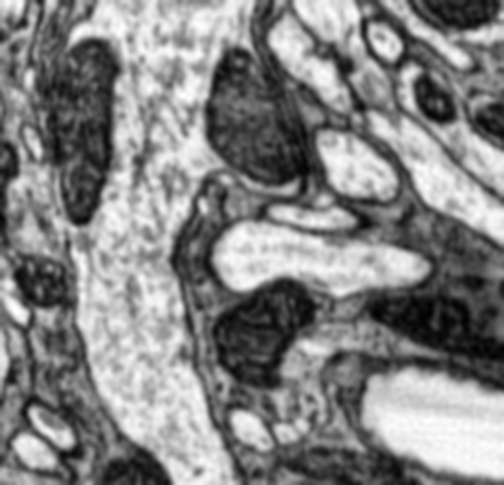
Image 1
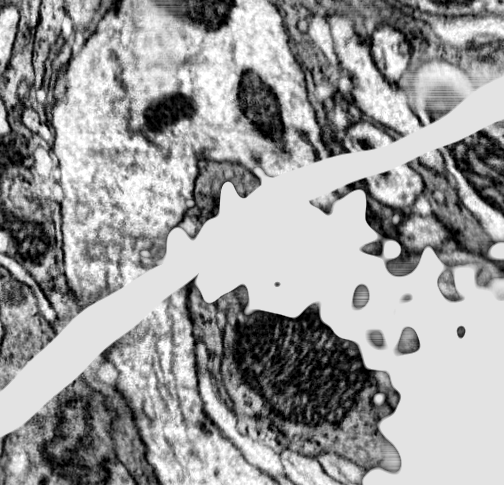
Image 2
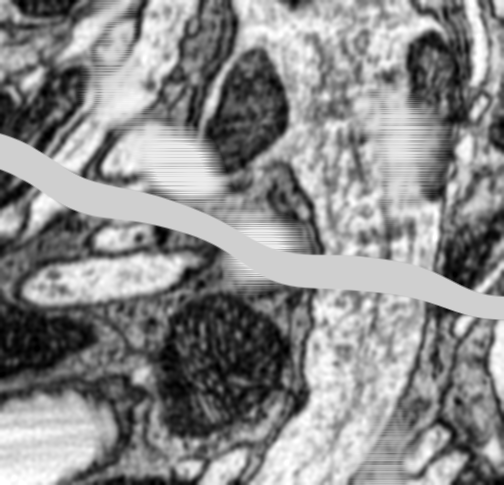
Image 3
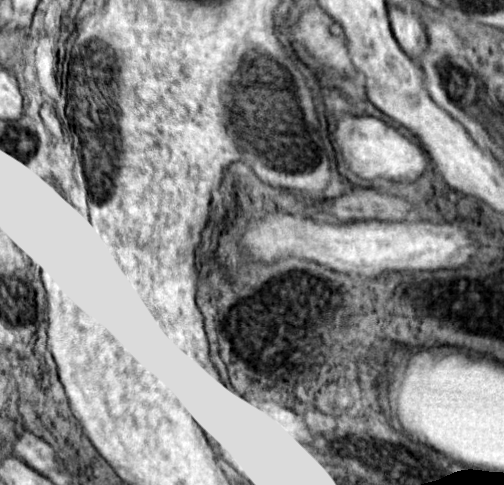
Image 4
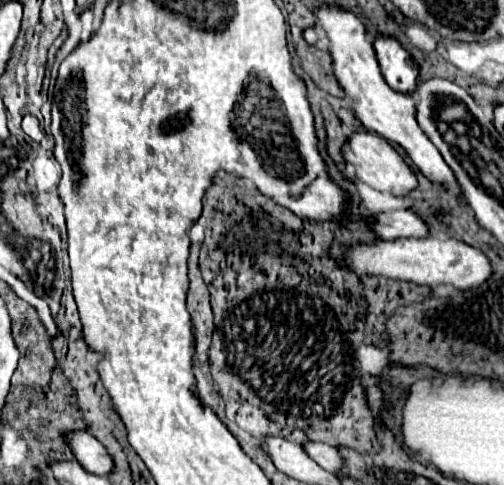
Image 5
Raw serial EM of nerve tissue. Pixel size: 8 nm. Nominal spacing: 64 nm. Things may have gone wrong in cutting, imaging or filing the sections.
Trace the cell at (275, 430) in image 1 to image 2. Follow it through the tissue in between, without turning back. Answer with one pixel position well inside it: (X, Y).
(355, 478)

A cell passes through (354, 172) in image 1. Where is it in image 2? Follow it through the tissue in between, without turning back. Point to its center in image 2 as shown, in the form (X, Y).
(389, 180)

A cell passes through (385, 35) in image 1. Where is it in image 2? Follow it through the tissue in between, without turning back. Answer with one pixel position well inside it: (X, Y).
(393, 55)

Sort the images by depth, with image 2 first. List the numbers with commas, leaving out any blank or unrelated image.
2, 5, 3, 4, 1

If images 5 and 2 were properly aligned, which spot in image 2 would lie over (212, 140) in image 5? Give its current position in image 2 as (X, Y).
(206, 129)

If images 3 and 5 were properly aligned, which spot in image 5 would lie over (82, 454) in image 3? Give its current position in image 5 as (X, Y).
(417, 440)

